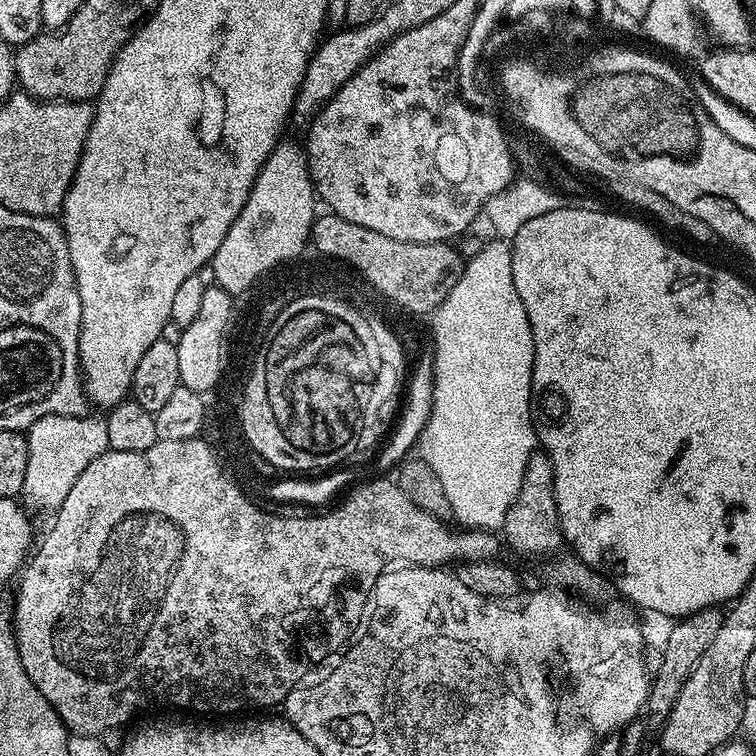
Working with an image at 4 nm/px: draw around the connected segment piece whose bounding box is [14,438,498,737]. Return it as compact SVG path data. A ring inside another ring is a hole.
M197 438L197 439L195 439L195 440L183 440L183 441L182 441L182 442L170 442L170 441L169 441L169 440L157 440L157 441L156 441L156 444L155 444L155 445L154 445L154 446L150 446L150 450L142 450L142 451L141 451L141 452L114 452L114 451L111 451L111 450L107 450L107 451L105 451L105 452L103 452L103 453L101 453L101 455L100 455L100 456L98 456L98 457L96 457L96 458L94 458L94 460L93 460L93 461L92 461L92 462L90 462L90 464L89 464L89 465L88 465L88 466L86 466L86 468L85 468L85 469L84 469L84 470L82 470L82 472L81 472L81 473L80 473L80 474L78 474L78 478L77 478L77 480L76 480L76 481L75 481L75 482L74 482L74 484L73 484L73 485L72 485L72 486L70 486L70 490L69 490L69 493L68 493L68 494L66 494L66 498L65 498L65 500L64 500L64 501L63 501L63 502L61 502L61 504L60 504L60 506L59 506L59 508L57 508L57 509L55 509L55 512L54 512L54 516L56 516L56 521L54 521L54 522L53 522L53 524L52 524L52 529L50 529L50 530L49 530L49 532L48 532L48 533L46 533L46 534L45 534L45 536L44 536L44 541L42 541L42 542L41 542L41 544L40 544L40 549L38 549L38 548L39 548L39 544L38 544L38 547L37 547L37 548L36 548L36 549L35 549L35 551L33 551L33 552L32 552L32 553L31 553L31 556L30 556L30 559L29 559L29 560L28 560L28 561L27 561L27 563L25 563L25 564L24 564L24 565L23 565L23 568L22 568L22 571L21 571L21 572L20 572L20 573L19 573L19 576L18 576L18 581L19 581L19 580L20 580L20 589L18 589L18 590L17 590L17 592L16 592L16 616L15 616L15 612L14 612L14 631L15 631L15 633L16 633L16 645L17 645L17 646L18 646L18 654L19 654L19 655L20 655L20 657L21 657L21 658L22 658L22 666L23 666L23 667L24 667L24 669L25 669L25 670L26 670L26 674L27 674L27 675L28 675L28 677L29 677L29 678L30 678L30 682L34 682L34 686L38 686L38 690L42 690L42 694L43 694L43 695L44 695L44 697L45 697L45 698L46 698L46 702L50 702L50 706L54 706L54 710L55 710L55 711L56 711L56 713L57 713L57 714L58 714L58 718L59 718L59 719L60 719L60 721L61 721L61 722L63 722L63 723L64 723L64 727L65 727L65 728L67 728L67 729L68 729L68 731L69 731L69 733L71 733L71 735L74 735L74 736L99 736L99 737L103 737L103 734L104 734L104 732L105 732L105 731L106 731L106 730L110 730L110 729L111 729L111 728L119 728L119 727L121 727L121 726L124 726L124 725L127 725L127 723L126 723L126 722L127 722L127 720L128 720L128 719L130 719L130 718L131 718L131 716L132 716L132 715L134 715L134 714L135 714L135 712L140 712L140 711L142 711L142 710L143 710L143 708L148 708L148 707L150 707L150 706L151 706L151 704L169 704L169 706L170 706L170 707L172 707L172 708L193 708L193 710L194 710L194 711L196 711L196 712L193 712L193 713L196 713L196 714L208 714L208 711L210 711L210 710L211 710L211 708L213 708L213 710L214 710L214 711L216 711L216 712L232 712L232 713L228 713L228 714L240 714L240 713L243 713L243 712L240 712L240 711L242 711L242 710L243 710L243 708L256 708L256 709L252 709L252 710L272 710L272 709L275 709L275 708L272 708L272 707L274 707L274 706L275 706L275 704L276 704L276 707L277 707L277 706L280 706L280 705L283 705L283 702L284 702L284 699L285 699L285 698L286 698L286 694L290 694L290 690L294 690L294 686L295 686L295 685L296 685L296 683L298 683L298 681L300 681L300 680L303 680L303 679L305 679L305 677L307 677L307 676L308 676L308 675L309 675L309 672L307 672L307 671L306 671L306 669L304 669L304 666L302 666L302 664L294 664L294 662L290 662L290 660L288 660L288 662L286 662L286 660L284 660L284 654L280 654L280 656L278 656L278 654L274 654L274 652L278 652L278 648L280 648L280 646L278 646L278 612L284 612L284 610L288 610L288 608L286 608L286 606L292 606L292 608L290 608L290 612L296 612L296 608L300 608L300 606L302 606L302 590L304 590L304 588L308 588L308 586L310 586L310 584L314 584L314 588L318 588L318 584L320 584L320 588L322 588L322 580L324 580L324 576L332 576L332 578L334 578L334 576L338 576L338 578L342 578L342 576L368 576L368 578L375 578L375 579L377 579L377 580L378 580L378 579L379 579L379 578L380 578L380 577L381 577L381 576L382 576L382 575L383 575L383 574L384 574L384 573L385 573L385 572L386 572L386 571L387 571L387 568L386 568L386 566L387 566L387 565L388 565L388 564L392 564L392 563L394 563L394 562L396 562L396 563L398 563L398 564L412 564L412 565L411 565L411 567L412 567L412 568L413 568L413 569L418 569L418 568L439 568L439 567L441 567L441 566L456 566L456 565L459 565L459 564L460 564L460 563L461 563L461 562L478 562L478 561L479 561L479 560L495 560L495 559L497 559L497 556L498 556L498 553L496 553L496 536L497 536L497 533L496 533L496 532L495 532L495 531L492 531L492 530L485 530L485 529L483 529L483 528L464 528L464 529L463 529L463 530L461 530L461 529L460 529L460 528L459 528L459 527L456 527L456 526L453 526L453 525L452 525L452 524L451 524L451 523L449 523L449 524L450 524L450 525L448 525L448 524L444 524L444 523L448 523L448 522L445 522L445 521L444 521L444 520L443 520L443 519L441 519L441 517L438 517L438 516L435 516L435 515L434 515L434 514L430 514L430 513L429 513L429 512L427 512L427 511L426 511L426 510L422 510L422 506L414 506L414 502L410 502L410 498L406 498L406 494L402 494L402 490L401 490L401 489L400 489L400 487L398 487L398 485L396 485L396 483L395 483L395 482L393 482L393 481L392 481L392 480L391 480L391 479L388 479L388 480L368 480L368 481L366 481L366 482L365 482L365 484L361 484L361 482L360 482L360 483L357 483L357 484L356 484L356 485L355 485L355 487L353 487L353 488L352 488L352 489L351 489L351 491L349 491L349 492L348 492L348 493L347 493L347 495L348 495L348 494L349 494L349 496L348 496L348 497L346 497L346 498L345 498L345 500L344 500L344 501L342 501L342 502L341 502L341 504L340 504L340 505L338 505L338 506L337 506L337 508L336 508L336 509L334 509L334 510L333 510L333 512L322 512L322 511L326 511L326 510L320 510L320 511L317 511L317 512L320 512L320 513L318 513L318 514L317 514L317 516L279 516L279 514L278 514L278 513L276 513L276 512L263 512L263 510L262 510L262 509L260 509L260 508L259 508L259 506L258 506L258 505L256 505L256 504L251 504L251 502L250 502L250 501L248 501L248 500L247 500L247 498L246 498L246 497L244 497L244 492L243 492L243 490L242 490L242 489L243 489L243 487L241 487L241 485L240 485L240 484L236 484L236 485L235 485L235 484L228 484L228 480L224 480L224 476L220 476L220 472L216 472L216 464L212 464L212 456L208 456L208 440L207 440L207 439L204 439L204 438Z

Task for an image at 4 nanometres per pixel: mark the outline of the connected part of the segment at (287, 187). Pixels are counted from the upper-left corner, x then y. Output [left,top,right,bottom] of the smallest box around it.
[210,142,318,297]

